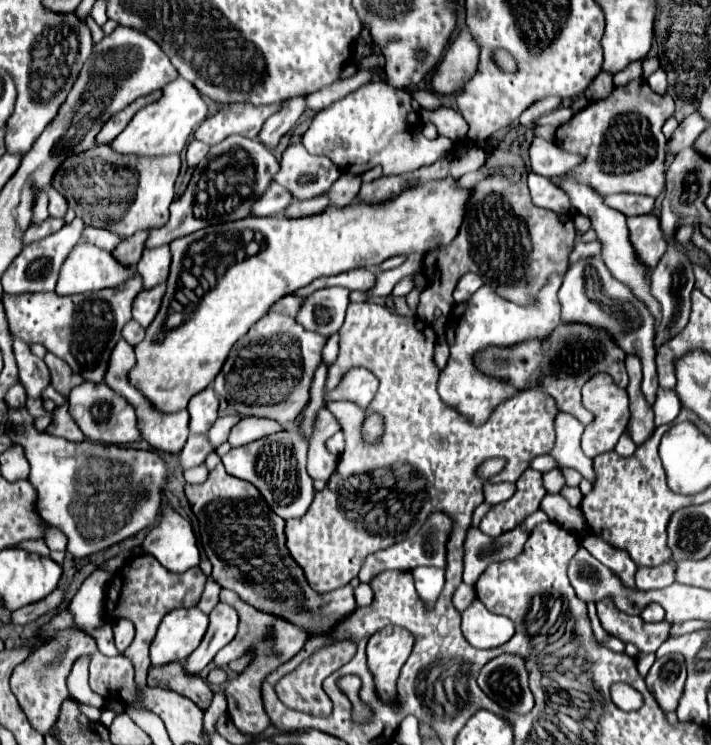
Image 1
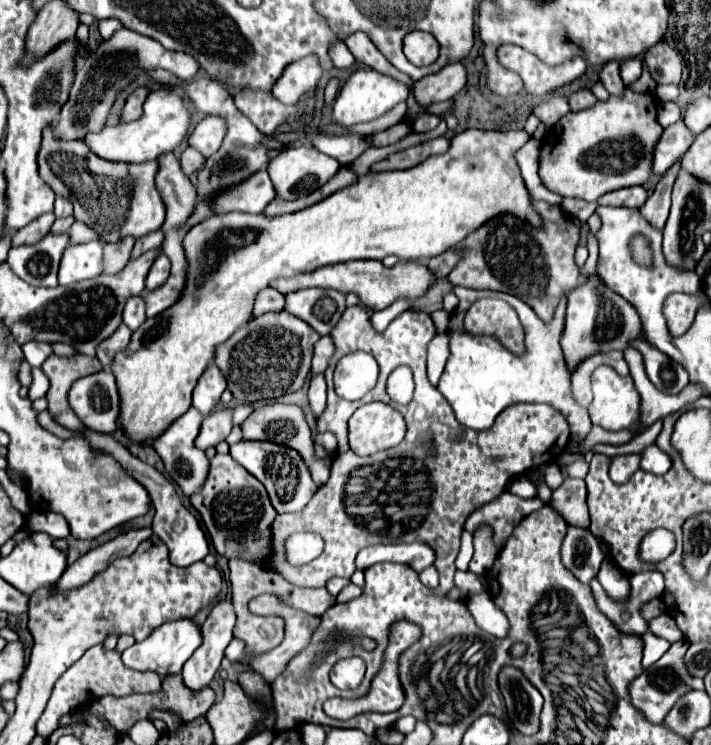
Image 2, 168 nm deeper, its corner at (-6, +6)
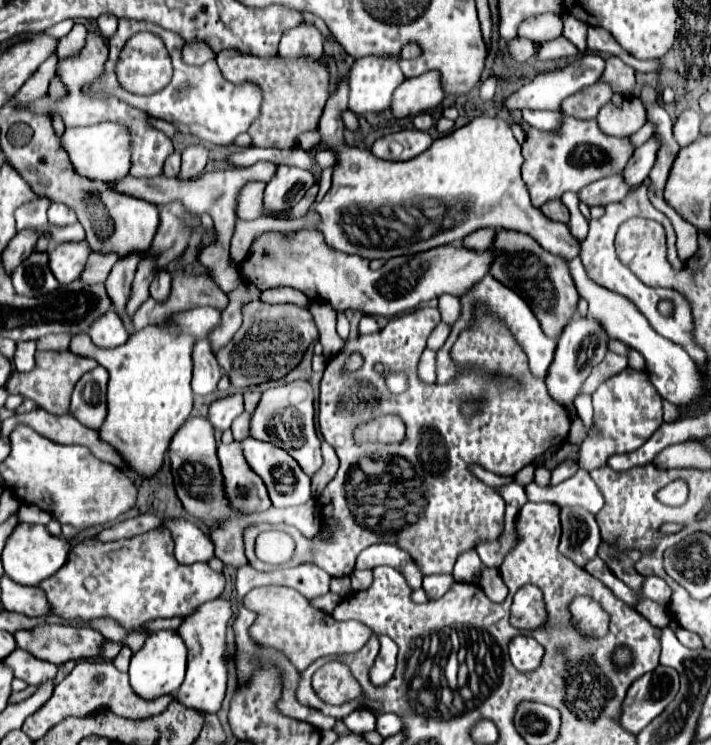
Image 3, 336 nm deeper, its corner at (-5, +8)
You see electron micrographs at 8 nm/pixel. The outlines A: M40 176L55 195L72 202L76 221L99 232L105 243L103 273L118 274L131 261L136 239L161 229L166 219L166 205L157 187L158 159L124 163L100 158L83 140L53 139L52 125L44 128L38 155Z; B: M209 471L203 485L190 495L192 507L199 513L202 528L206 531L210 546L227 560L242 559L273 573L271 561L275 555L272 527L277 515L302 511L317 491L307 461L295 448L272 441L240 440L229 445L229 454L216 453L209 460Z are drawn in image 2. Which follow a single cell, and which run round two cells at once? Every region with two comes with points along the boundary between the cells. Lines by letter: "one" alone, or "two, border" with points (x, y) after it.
A: two, border (137, 238), (129, 234), (121, 239), (105, 243)
B: two, border (228, 455), (265, 487), (271, 505), (277, 514)

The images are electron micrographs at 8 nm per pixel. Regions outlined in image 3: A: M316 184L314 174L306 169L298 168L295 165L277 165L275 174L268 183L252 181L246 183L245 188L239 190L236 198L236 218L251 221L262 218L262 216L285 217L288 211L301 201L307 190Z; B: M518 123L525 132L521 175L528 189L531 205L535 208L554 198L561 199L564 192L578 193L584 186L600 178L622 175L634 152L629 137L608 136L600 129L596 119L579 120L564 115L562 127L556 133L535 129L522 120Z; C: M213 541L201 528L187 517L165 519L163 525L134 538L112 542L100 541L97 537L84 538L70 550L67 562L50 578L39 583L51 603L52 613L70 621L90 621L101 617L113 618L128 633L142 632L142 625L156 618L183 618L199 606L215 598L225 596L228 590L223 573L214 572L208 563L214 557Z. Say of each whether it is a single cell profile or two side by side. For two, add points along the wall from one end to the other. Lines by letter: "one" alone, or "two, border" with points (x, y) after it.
A: two, border (265, 184), (261, 197), (261, 213), (263, 215)
B: one
C: two, border (163, 525), (171, 534), (174, 544), (173, 555), (178, 561), (184, 564), (207, 563)

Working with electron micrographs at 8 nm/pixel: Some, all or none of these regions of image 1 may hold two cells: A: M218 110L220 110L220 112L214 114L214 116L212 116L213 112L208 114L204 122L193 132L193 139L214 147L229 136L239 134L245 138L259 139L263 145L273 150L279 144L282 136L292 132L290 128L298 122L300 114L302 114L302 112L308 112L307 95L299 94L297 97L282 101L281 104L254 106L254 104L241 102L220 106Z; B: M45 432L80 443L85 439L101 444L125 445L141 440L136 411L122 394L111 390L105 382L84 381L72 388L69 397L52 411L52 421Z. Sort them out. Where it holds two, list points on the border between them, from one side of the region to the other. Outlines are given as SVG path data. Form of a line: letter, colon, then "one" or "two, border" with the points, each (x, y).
A: two, border (280, 104), (280, 107), (265, 120), (257, 133), (257, 138)
B: two, border (66, 399), (68, 413), (85, 438)

